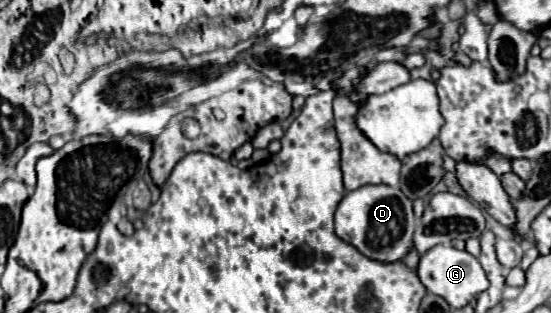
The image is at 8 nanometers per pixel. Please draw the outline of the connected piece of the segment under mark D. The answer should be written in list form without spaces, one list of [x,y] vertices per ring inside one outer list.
[[[369,184],[347,192],[335,212],[335,234],[347,244],[355,246],[363,256],[381,264],[405,260],[405,256],[413,250],[413,230],[415,216],[411,200],[399,188],[385,184]]]

